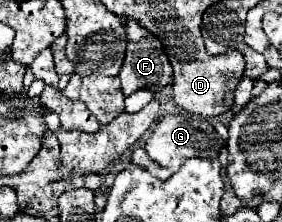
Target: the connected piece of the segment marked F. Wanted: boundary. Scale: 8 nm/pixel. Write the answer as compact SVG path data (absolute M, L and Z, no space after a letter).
M135 20L127 22L127 54L125 54L125 62L123 68L119 72L121 78L121 90L125 96L131 96L135 90L153 90L159 92L163 90L173 76L173 68L161 48L161 42L143 26L139 26Z

